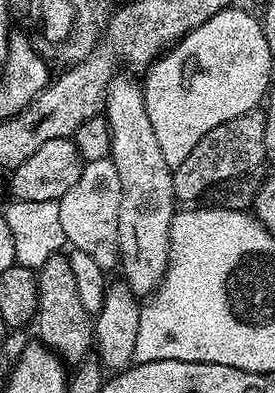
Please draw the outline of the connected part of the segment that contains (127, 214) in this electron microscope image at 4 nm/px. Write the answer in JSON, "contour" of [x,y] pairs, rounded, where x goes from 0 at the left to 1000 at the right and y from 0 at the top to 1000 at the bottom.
{"contour":[[[433,183],[407,201],[404,216],[385,229],[389,260],[382,272],[382,298],[404,338],[404,399],[400,407],[425,427],[425,450],[440,455],[440,539],[425,539],[425,601],[433,603],[433,677],[447,697],[444,715],[469,723],[469,733],[495,753],[560,751],[593,723],[593,705],[607,697],[607,674],[615,672],[615,580],[629,550],[644,539],[644,506],[629,489],[629,425],[600,417],[600,397],[585,387],[585,374],[571,366],[571,336],[556,336],[556,316],[542,316],[542,285],[527,285],[527,254],[520,252],[520,224],[502,206],[487,209],[462,183]]]}

